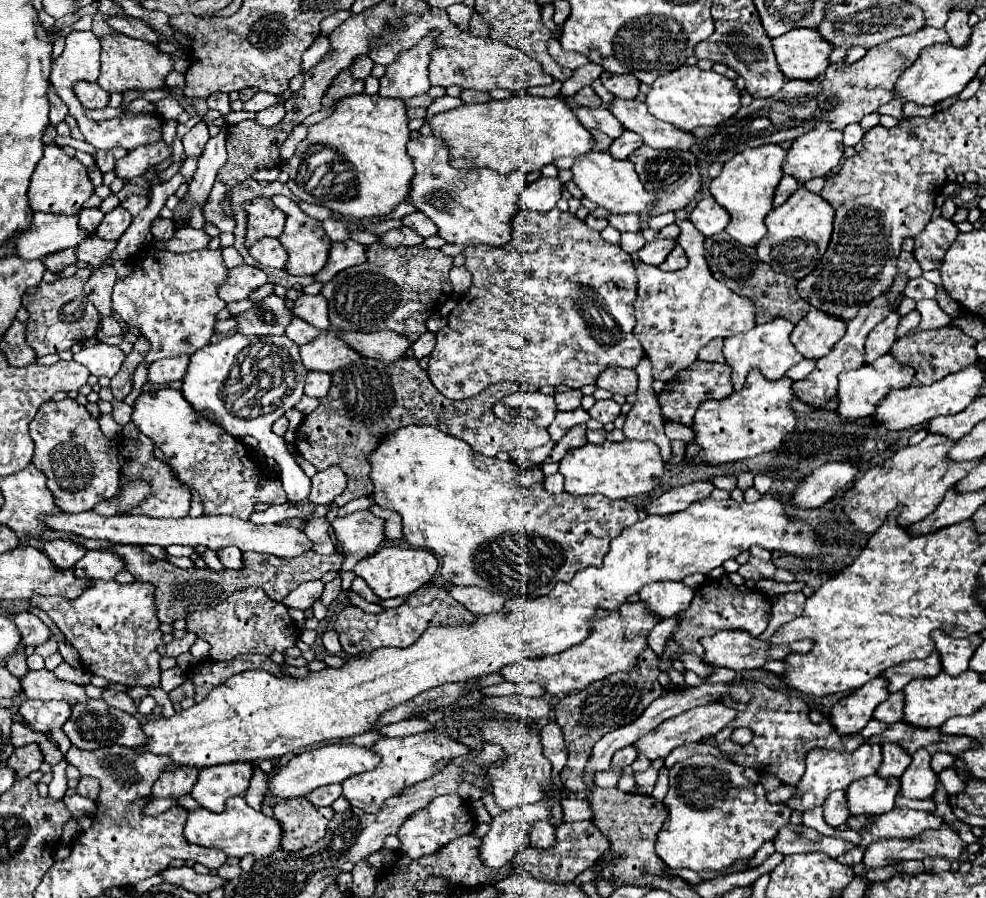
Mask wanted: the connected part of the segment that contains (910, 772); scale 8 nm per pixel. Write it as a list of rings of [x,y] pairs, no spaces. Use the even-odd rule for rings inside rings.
[[[922,747],[914,753],[910,767],[900,777],[900,793],[910,799],[930,799],[936,787],[936,773],[930,767],[930,753]]]

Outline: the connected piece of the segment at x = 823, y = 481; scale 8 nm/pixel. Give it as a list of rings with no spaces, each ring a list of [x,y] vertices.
[[[826,463],[824,467],[812,471],[796,489],[794,503],[804,509],[814,509],[834,499],[836,495],[850,489],[856,481],[860,467],[856,463]]]

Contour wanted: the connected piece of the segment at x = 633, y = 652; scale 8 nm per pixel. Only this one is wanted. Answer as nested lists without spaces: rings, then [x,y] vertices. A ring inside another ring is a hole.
[[[642,601],[624,603],[612,615],[604,615],[600,611],[596,615],[590,635],[582,643],[570,647],[568,651],[550,655],[550,657],[542,657],[542,659],[526,659],[522,663],[506,665],[500,669],[500,673],[506,681],[512,681],[512,683],[522,683],[522,681],[538,683],[552,695],[558,695],[558,693],[566,695],[572,691],[580,691],[580,689],[588,687],[592,681],[604,679],[612,673],[634,671],[634,667],[638,667],[638,659],[640,659],[642,651],[648,649],[646,637],[658,621],[660,619],[654,619],[654,615],[650,615],[650,611],[646,611],[646,607],[642,607]]]

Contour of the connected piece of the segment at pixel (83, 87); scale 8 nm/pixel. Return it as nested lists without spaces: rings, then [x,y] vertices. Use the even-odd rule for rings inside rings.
[[[88,81],[76,83],[74,93],[86,109],[100,109],[100,107],[106,107],[110,101],[110,95],[106,91],[102,91],[102,87],[98,83],[88,83]]]

